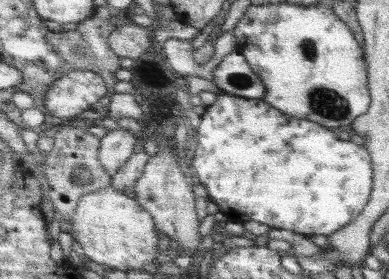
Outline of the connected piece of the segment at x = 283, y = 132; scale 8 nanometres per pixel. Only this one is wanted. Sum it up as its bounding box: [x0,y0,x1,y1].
[191,92,373,236]

